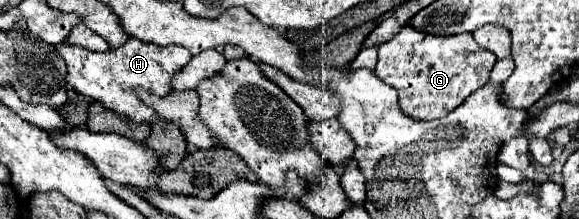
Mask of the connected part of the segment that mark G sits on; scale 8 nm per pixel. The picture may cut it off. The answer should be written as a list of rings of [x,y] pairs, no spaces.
[[[403,27],[391,41],[381,43],[377,47],[379,57],[377,57],[377,67],[375,73],[391,87],[395,87],[397,95],[399,95],[399,107],[401,111],[405,111],[405,115],[409,115],[415,121],[433,121],[439,117],[445,117],[447,113],[451,113],[455,107],[459,107],[473,91],[477,91],[479,87],[483,87],[489,81],[491,69],[497,61],[497,57],[493,53],[489,53],[487,49],[479,47],[473,39],[471,33],[461,33],[461,35],[429,35],[429,33],[421,33],[413,27]]]

